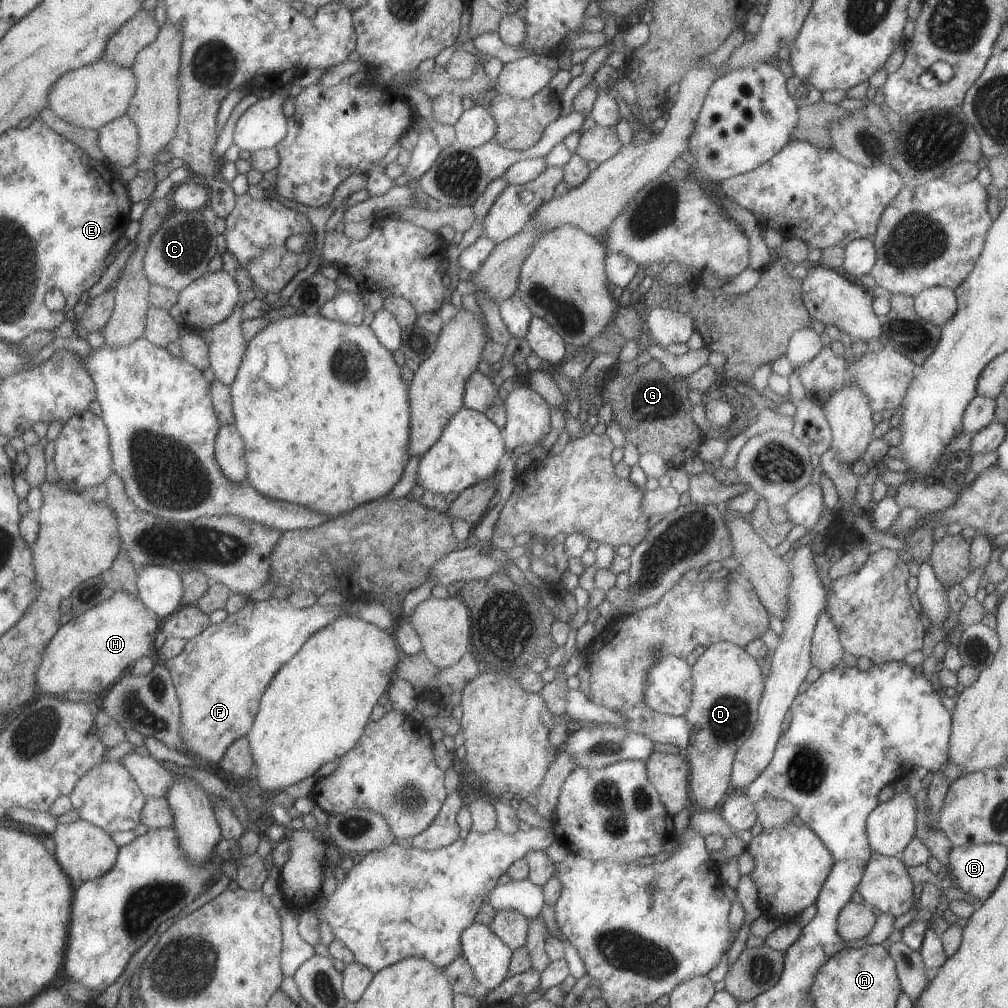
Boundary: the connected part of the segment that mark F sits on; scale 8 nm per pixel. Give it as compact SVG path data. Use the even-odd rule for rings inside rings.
M248 599L243 608L227 614L221 623L210 624L197 636L186 640L183 650L177 656L166 659L164 665L170 672L180 704L180 735L188 748L187 754L203 758L211 764L219 763L229 744L248 733L258 711L261 695L281 665L301 648L308 636L339 615L347 614L337 605L314 604L296 609L286 599Z

